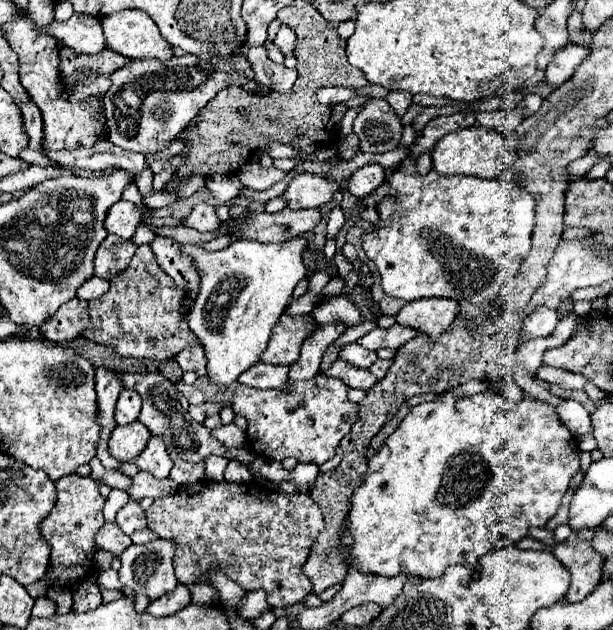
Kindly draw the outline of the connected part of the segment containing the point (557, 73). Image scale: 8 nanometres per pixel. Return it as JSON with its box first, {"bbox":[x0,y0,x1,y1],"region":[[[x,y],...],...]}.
{"bbox":[544,44,588,86],"region":[[[566,44],[556,56],[554,60],[548,64],[546,68],[546,76],[544,76],[544,82],[546,84],[552,84],[552,86],[560,86],[564,82],[568,82],[578,64],[588,56],[588,48],[586,46],[576,46],[576,44]]]}

